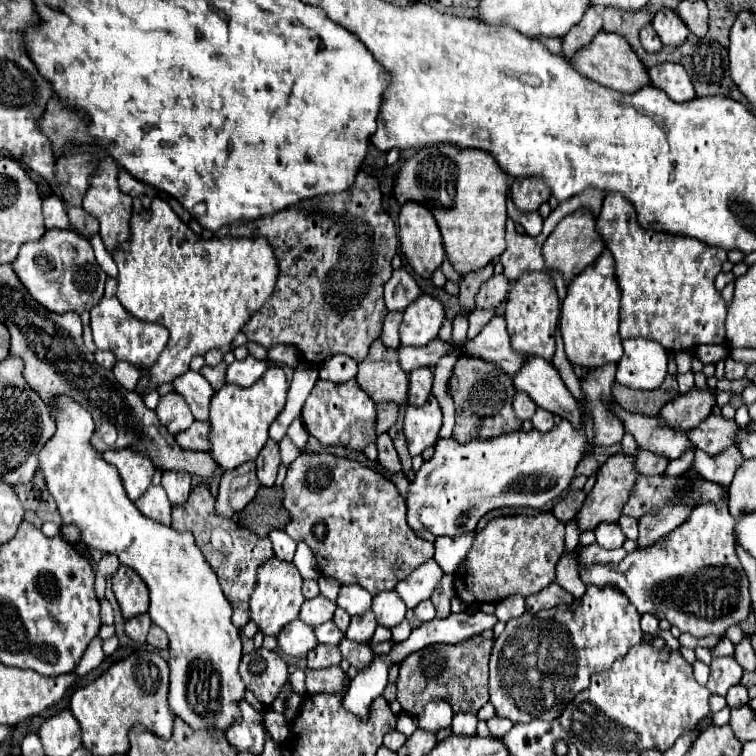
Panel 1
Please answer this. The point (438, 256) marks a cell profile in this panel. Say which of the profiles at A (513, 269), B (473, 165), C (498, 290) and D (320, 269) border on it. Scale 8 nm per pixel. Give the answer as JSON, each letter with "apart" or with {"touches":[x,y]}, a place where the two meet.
{"A":"apart","B":{"touches":[434,219]},"C":"apart","D":{"touches":[397,235]}}

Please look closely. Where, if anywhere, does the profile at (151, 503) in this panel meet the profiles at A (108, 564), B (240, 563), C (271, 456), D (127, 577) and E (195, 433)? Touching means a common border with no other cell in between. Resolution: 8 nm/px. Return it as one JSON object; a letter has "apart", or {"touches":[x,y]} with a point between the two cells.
{"A":"apart","B":{"touches":[171,515]},"C":"apart","D":"apart","E":"apart"}

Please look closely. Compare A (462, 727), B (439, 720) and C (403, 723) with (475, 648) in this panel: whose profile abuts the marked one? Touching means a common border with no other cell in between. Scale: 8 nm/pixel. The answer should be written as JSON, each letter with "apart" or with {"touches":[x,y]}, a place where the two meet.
{"A":{"touches":[465,711]},"B":{"touches":[437,699]},"C":{"touches":[409,713]}}

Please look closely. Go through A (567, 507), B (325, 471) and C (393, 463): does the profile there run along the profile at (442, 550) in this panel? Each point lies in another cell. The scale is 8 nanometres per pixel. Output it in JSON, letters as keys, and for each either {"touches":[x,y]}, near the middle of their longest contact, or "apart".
{"A":"apart","B":{"touches":[433,550]},"C":"apart"}

